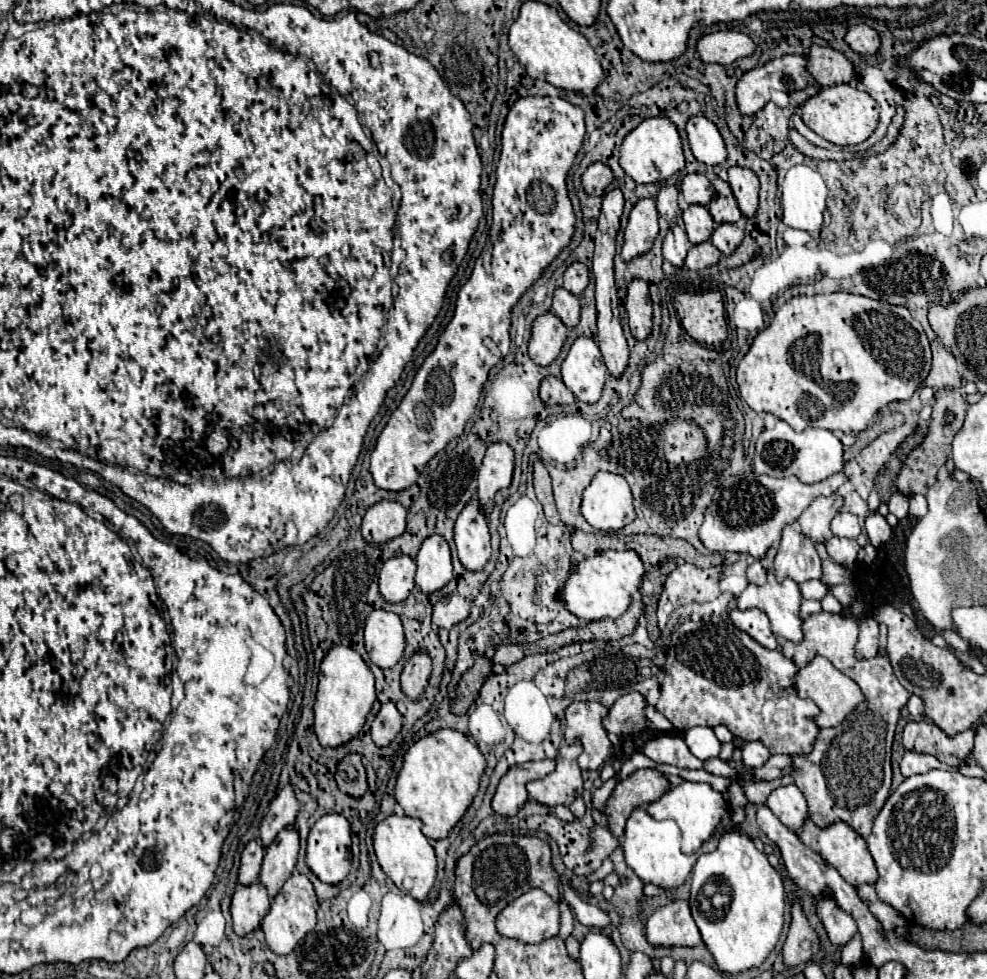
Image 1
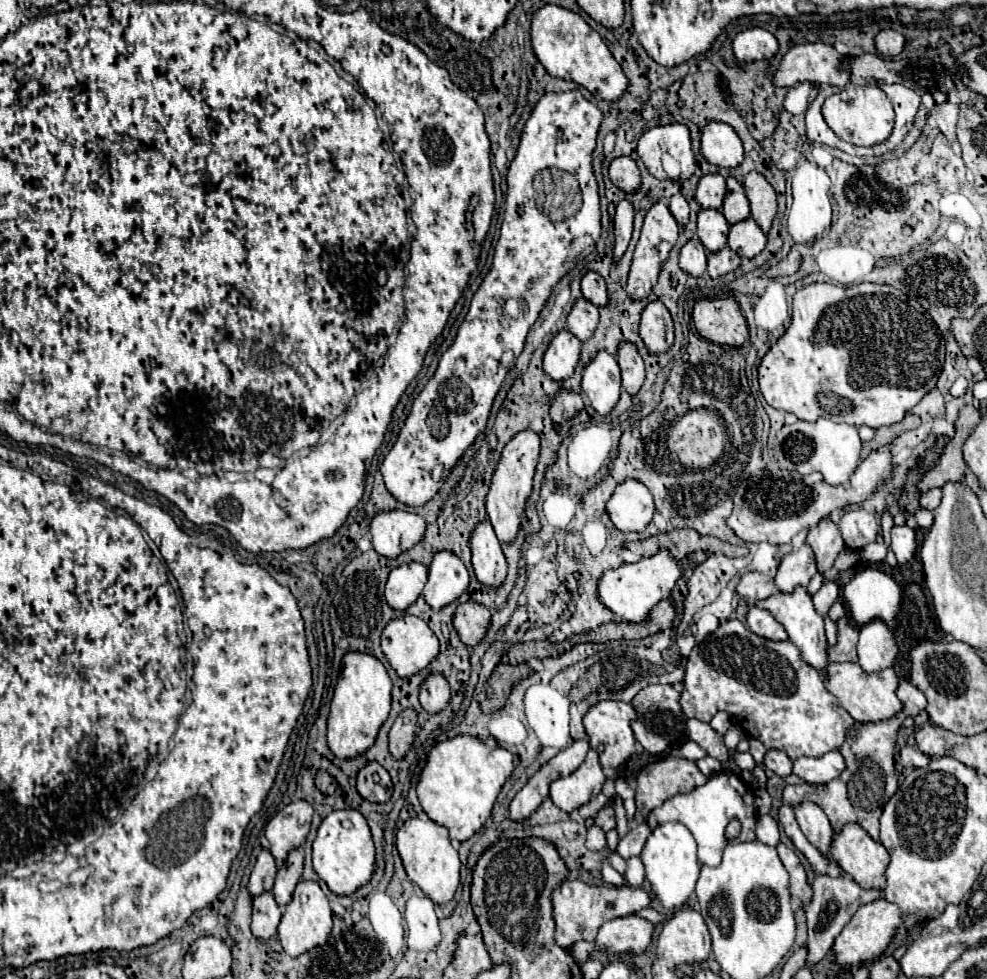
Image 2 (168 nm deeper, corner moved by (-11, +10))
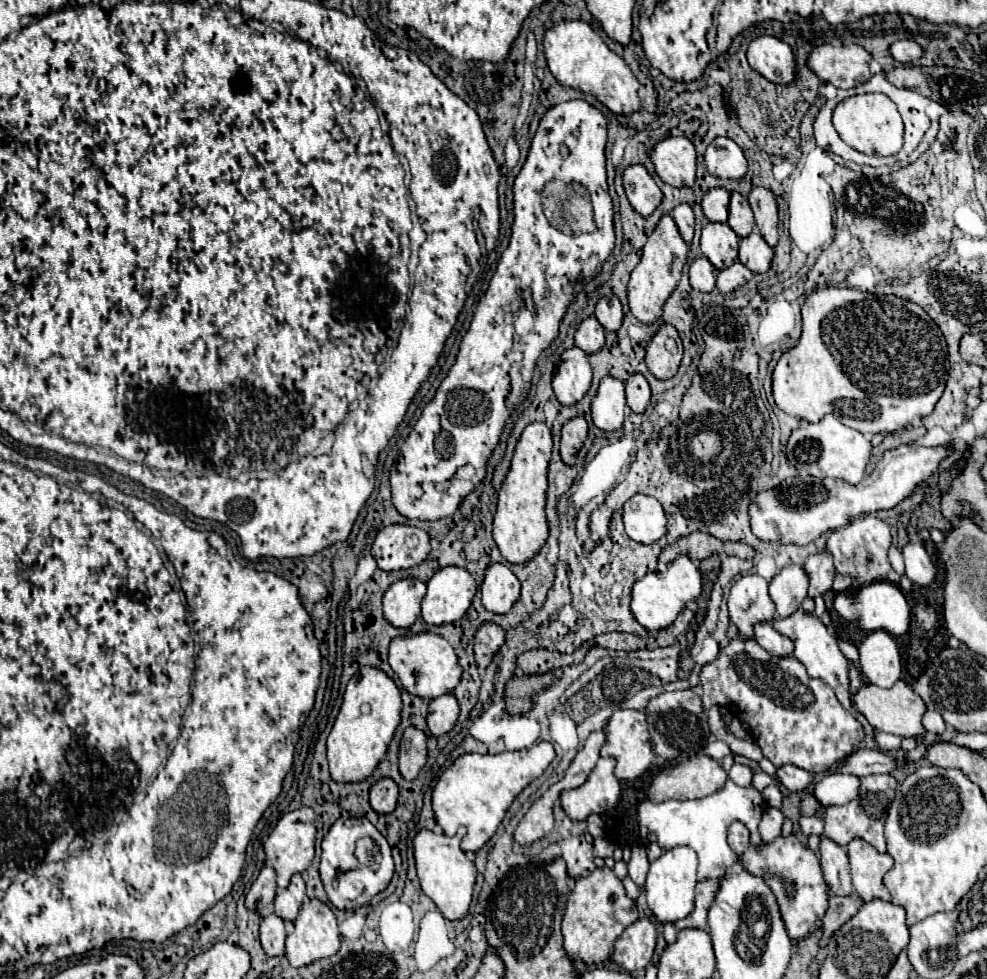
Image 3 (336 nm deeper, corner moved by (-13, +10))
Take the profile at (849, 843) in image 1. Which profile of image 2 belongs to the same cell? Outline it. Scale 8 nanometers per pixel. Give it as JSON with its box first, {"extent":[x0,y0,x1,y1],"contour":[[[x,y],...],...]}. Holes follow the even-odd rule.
{"extent":[831,824,889,890],"contour":[[[847,824],[833,836],[831,858],[841,870],[865,890],[885,888],[885,868],[889,864],[889,852],[881,842],[875,842],[857,824]]]}

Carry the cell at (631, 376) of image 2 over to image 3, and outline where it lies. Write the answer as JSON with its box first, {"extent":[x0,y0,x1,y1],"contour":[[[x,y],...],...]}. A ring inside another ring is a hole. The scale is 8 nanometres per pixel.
{"extent":[625,374,651,414],"contour":[[[633,374],[631,378],[627,378],[625,388],[627,388],[627,406],[635,414],[645,412],[651,398],[651,388],[649,382],[643,378],[643,374]]]}

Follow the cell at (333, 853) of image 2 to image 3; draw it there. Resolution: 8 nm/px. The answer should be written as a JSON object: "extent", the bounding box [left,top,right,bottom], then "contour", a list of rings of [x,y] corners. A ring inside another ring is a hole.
{"extent":[319,816,393,908],"contour":[[[353,816],[353,818],[339,818],[329,832],[325,834],[323,842],[321,842],[321,864],[319,864],[319,874],[325,886],[325,892],[331,900],[333,906],[337,908],[357,908],[367,904],[375,894],[379,894],[381,890],[387,888],[387,884],[391,882],[393,876],[393,858],[391,858],[391,848],[387,844],[387,840],[379,834],[379,830],[365,818],[365,816]],[[361,838],[373,838],[379,852],[381,852],[381,860],[379,860],[379,868],[373,870],[365,864],[361,864],[355,856],[355,848],[357,848],[357,840]]]}

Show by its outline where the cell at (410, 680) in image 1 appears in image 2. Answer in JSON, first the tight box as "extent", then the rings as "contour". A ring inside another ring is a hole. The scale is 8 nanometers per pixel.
{"extent":[419,674,451,714],"contour":[[[441,674],[429,676],[427,682],[421,686],[421,694],[419,694],[421,706],[425,712],[429,714],[439,714],[447,708],[449,700],[451,700],[451,692],[449,692],[449,684]]]}

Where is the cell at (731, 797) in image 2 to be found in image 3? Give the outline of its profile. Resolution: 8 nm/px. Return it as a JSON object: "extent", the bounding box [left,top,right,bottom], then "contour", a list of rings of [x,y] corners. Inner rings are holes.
{"extent":[637,780,765,880],"contour":[[[727,780],[721,790],[715,794],[709,794],[705,798],[697,800],[667,800],[661,804],[653,804],[649,800],[639,804],[637,810],[637,822],[639,822],[639,838],[643,844],[657,842],[663,850],[669,850],[673,846],[689,846],[699,856],[699,880],[707,878],[721,878],[727,870],[735,868],[739,860],[729,860],[733,856],[731,848],[727,846],[727,826],[733,820],[741,820],[747,824],[751,832],[753,844],[761,844],[757,824],[765,812],[765,800],[761,792],[757,792],[753,786],[737,786],[733,780]]]}

